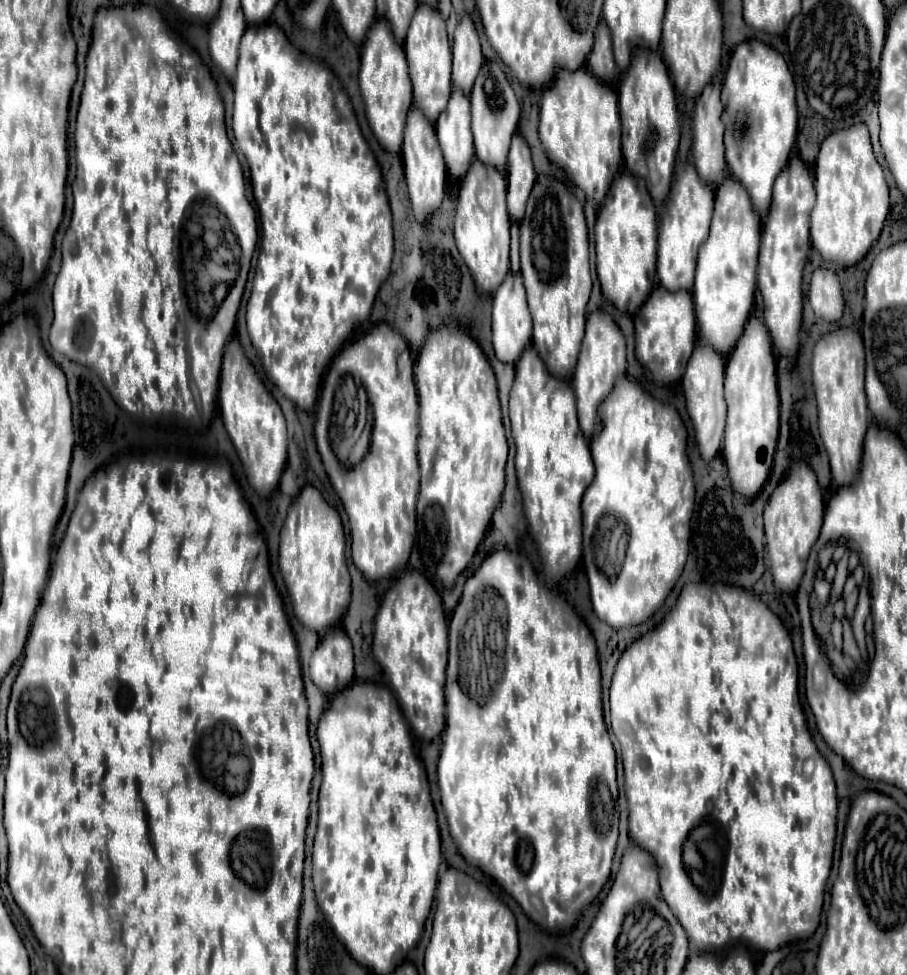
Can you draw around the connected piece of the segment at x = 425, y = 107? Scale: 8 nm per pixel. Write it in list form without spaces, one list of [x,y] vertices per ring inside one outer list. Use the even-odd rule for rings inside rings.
[[[419,5],[417,13],[409,25],[409,33],[405,39],[405,57],[409,63],[409,77],[413,83],[413,105],[435,123],[439,113],[445,109],[451,97],[451,47],[447,41],[447,27],[437,9],[429,9],[429,5]]]

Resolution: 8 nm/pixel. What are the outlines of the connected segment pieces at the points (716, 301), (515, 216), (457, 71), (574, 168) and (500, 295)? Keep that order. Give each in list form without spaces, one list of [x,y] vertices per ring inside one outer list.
[[[727,175],[715,195],[711,231],[707,241],[699,249],[693,285],[693,305],[699,337],[713,345],[713,349],[717,349],[717,353],[721,353],[723,357],[727,357],[737,345],[753,309],[759,237],[761,219],[757,217],[757,213],[753,213],[749,205],[749,195],[739,185],[739,181]]]
[[[515,133],[507,159],[507,209],[509,217],[517,223],[525,215],[525,205],[533,185],[535,185],[535,171],[529,145],[519,133]]]
[[[463,15],[453,39],[453,87],[469,95],[483,63],[485,59],[475,25],[469,15]]]
[[[559,69],[555,81],[545,89],[541,99],[539,139],[549,161],[563,169],[565,179],[575,189],[581,189],[589,201],[595,201],[597,205],[601,205],[621,163],[621,119],[619,119],[617,95],[613,87],[593,79],[591,73],[585,69],[579,69],[575,73]]]
[[[511,273],[505,277],[497,293],[493,295],[493,347],[495,355],[501,363],[515,365],[525,351],[525,345],[531,343],[531,313],[525,299],[525,287],[521,277],[513,277]]]

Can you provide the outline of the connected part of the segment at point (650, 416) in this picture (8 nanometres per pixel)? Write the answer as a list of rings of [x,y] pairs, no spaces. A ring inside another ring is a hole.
[[[621,377],[599,413],[603,429],[589,443],[595,479],[583,497],[583,559],[597,617],[613,629],[621,629],[647,621],[679,579],[689,549],[695,485],[685,453],[687,431],[673,407],[647,395],[639,383]],[[609,563],[613,563],[613,569],[605,567]]]

